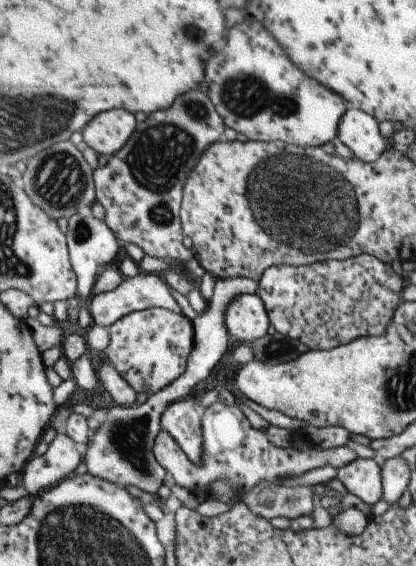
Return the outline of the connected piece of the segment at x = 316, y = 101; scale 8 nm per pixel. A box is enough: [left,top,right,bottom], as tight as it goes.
[209,18,351,147]

